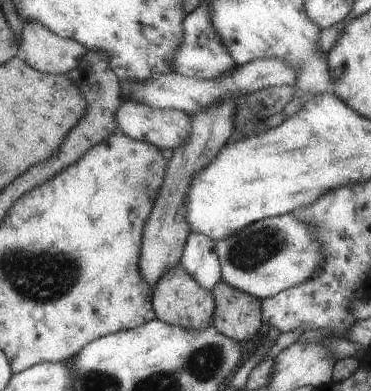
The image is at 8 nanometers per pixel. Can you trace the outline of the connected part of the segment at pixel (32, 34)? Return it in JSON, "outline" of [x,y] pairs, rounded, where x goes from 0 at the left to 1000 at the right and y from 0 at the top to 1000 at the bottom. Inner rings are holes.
{"outline":[[[92,51],[62,54],[51,143],[97,182],[178,189],[213,164],[235,125],[208,105],[162,95]]]}

